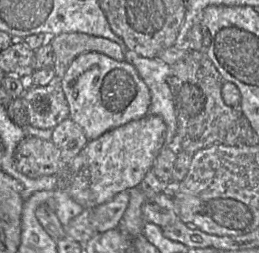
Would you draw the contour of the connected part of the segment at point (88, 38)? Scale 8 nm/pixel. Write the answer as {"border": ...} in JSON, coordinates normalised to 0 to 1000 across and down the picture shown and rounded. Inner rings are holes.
{"border":[[[239,130],[193,146],[212,245],[208,289],[239,312],[274,245],[309,213],[332,206],[378,206],[448,237],[479,241],[479,209],[452,170],[398,150],[324,130]]]}

